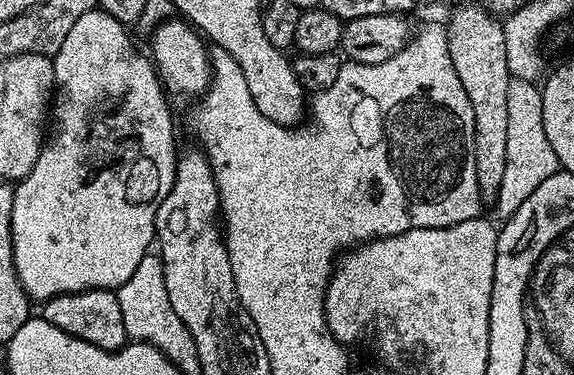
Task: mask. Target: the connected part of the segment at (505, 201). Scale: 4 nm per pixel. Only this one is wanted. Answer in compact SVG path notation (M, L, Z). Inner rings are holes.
M510 106L510 133L506 137L505 176L502 177L501 188L494 204L497 220L507 221L517 211L518 205L522 205L522 201L526 201L526 197L530 197L530 193L534 193L534 189L538 189L538 185L546 181L546 177L556 174L557 167L544 167L544 161L550 161L555 156L554 149L546 137L546 129L542 125L540 106Z

